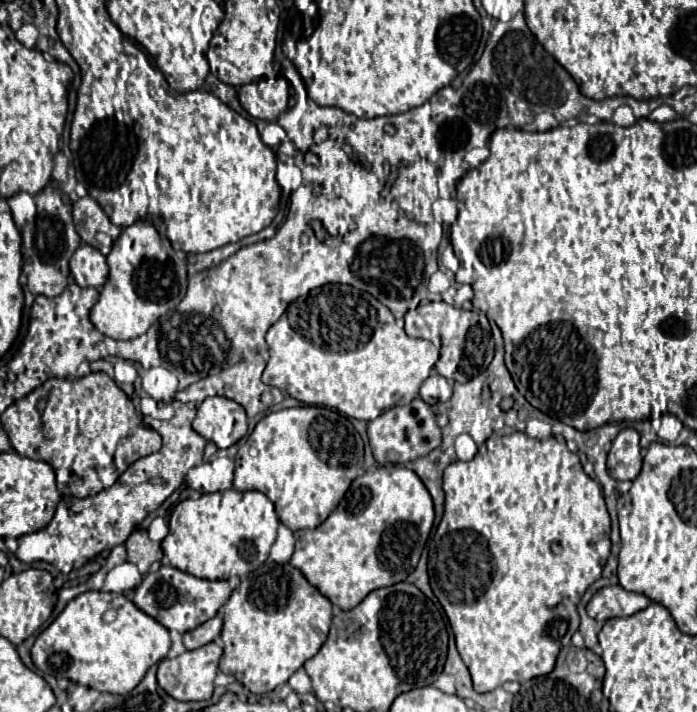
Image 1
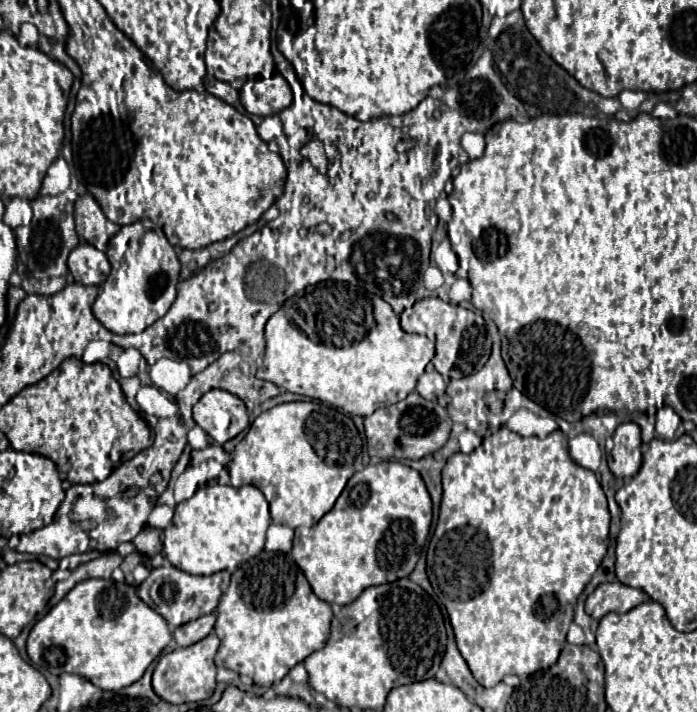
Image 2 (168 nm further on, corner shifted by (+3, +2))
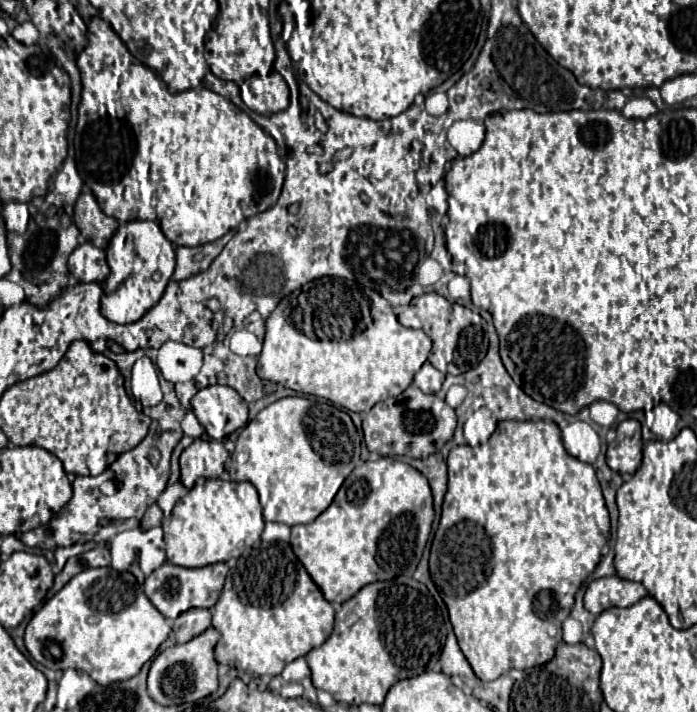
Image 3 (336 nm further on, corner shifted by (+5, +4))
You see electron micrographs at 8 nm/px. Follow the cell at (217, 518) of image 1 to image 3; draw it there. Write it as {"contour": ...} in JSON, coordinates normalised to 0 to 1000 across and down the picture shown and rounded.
{"contour":[[[319,673],[284,676],[255,706],[244,726],[232,732],[238,785],[258,796],[296,796],[304,791],[327,788],[347,777],[347,768],[359,768],[373,760],[379,743],[376,709],[370,690],[362,678],[336,678]]]}

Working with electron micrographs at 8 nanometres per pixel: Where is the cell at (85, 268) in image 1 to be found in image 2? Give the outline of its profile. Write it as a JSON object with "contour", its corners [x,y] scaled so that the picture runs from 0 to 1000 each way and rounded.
{"contour":[[[118,341],[100,355],[98,378],[115,400],[146,400],[158,383],[158,369],[135,344]]]}

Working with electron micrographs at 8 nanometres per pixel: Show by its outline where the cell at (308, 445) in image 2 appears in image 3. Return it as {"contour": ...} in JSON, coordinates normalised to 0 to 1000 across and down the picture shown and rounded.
{"contour":[[[407,558],[376,574],[341,611],[339,631],[330,642],[330,673],[359,676],[370,695],[379,721],[379,732],[407,735],[413,740],[430,735],[448,735],[462,718],[471,715],[482,690],[508,659],[508,631],[519,614],[514,611],[505,588],[491,574],[468,563],[448,563],[436,558]]]}

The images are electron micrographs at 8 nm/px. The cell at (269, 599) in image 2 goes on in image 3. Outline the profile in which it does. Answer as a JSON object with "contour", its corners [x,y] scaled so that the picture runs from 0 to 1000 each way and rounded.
{"contour":[[[373,763],[353,771],[330,796],[324,822],[313,847],[304,853],[304,878],[316,886],[316,900],[310,906],[310,928],[330,937],[347,940],[364,948],[402,948],[407,934],[439,920],[445,912],[459,909],[476,889],[479,881],[479,853],[465,841],[456,822],[448,816],[436,794],[428,788],[416,763]]]}

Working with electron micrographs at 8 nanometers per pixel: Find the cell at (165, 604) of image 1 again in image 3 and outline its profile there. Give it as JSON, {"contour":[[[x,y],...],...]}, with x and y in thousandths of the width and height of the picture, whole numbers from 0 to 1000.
{"contour":[[[235,791],[230,799],[224,799],[215,810],[207,816],[207,833],[218,844],[218,850],[241,869],[253,869],[258,861],[275,855],[275,853],[304,853],[310,850],[321,813],[327,805],[324,791],[307,791],[301,796],[284,796],[284,799],[267,799],[247,791]]]}

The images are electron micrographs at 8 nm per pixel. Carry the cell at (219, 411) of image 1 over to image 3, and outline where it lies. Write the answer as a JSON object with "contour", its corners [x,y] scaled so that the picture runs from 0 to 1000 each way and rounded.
{"contour":[[[301,541],[287,546],[278,558],[275,558],[275,577],[284,586],[284,591],[290,594],[290,600],[296,603],[296,608],[304,617],[324,617],[333,605],[347,603],[356,594],[356,566],[333,546],[324,541]]]}

